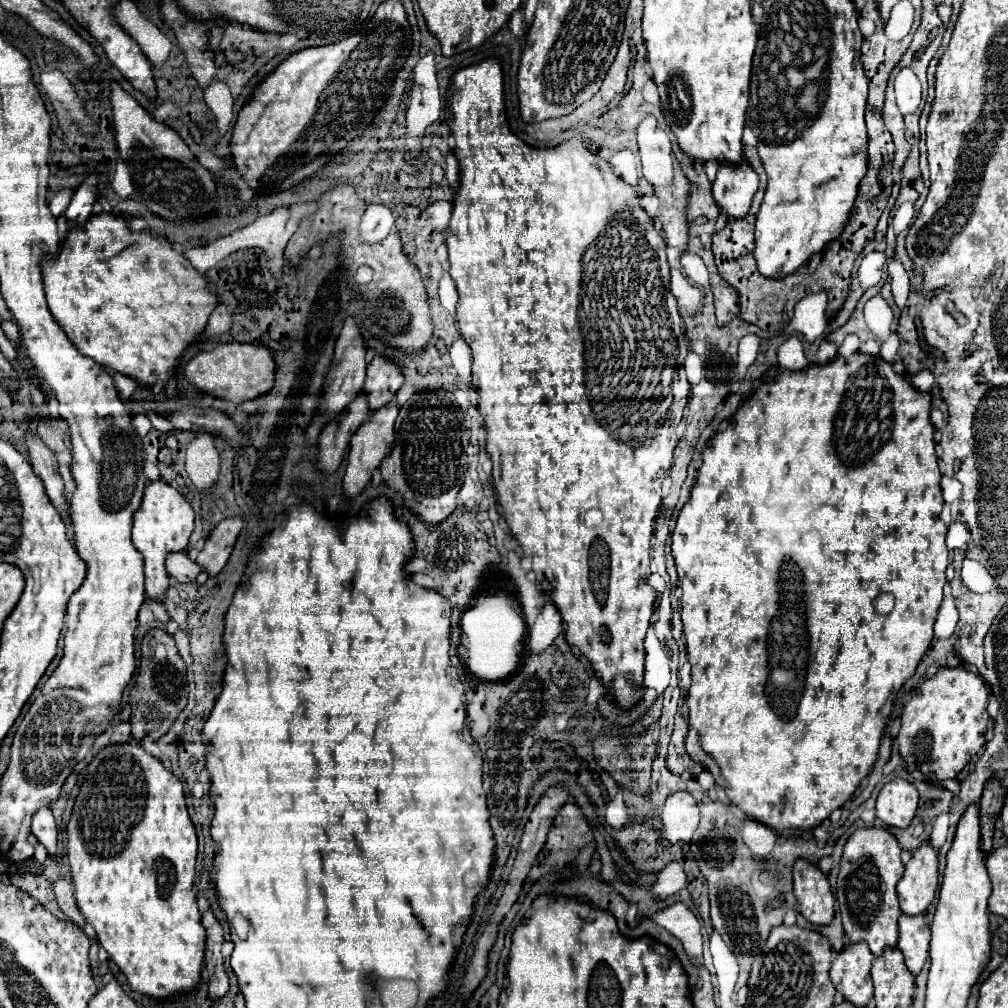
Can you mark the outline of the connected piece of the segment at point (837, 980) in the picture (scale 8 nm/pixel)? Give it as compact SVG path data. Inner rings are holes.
M850 942L840 952L836 952L830 978L836 988L842 990L844 998L856 1006L866 1006L874 994L870 966L874 962L874 954L868 950L868 944Z

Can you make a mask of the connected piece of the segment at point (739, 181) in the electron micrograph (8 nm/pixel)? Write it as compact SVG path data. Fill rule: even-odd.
M742 160L740 164L728 164L728 162L718 164L718 174L712 184L712 194L716 196L716 204L726 210L728 218L742 218L742 214L748 212L748 206L756 190L758 190L758 174L750 166L750 162Z

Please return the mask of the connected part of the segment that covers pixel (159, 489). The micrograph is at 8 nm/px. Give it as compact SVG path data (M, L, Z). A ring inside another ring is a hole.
M152 480L148 482L142 504L134 512L134 524L132 524L132 538L136 550L144 556L144 574L146 574L146 596L160 600L166 594L168 588L168 572L164 568L164 560L168 552L186 550L190 534L194 530L194 510L188 504L188 500L172 488L164 480Z

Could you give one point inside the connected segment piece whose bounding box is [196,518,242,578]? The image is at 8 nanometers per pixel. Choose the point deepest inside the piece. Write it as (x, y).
(219, 544)

